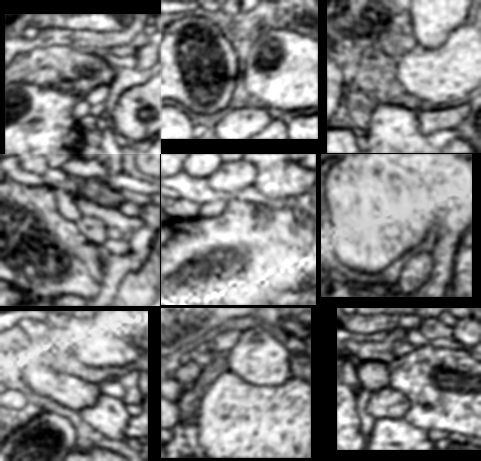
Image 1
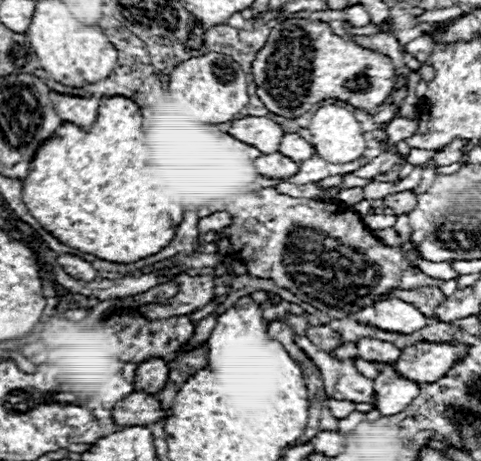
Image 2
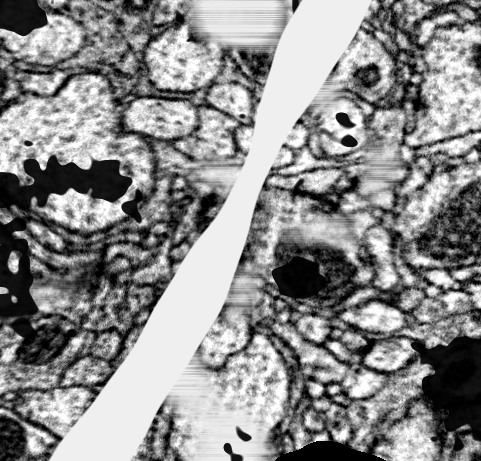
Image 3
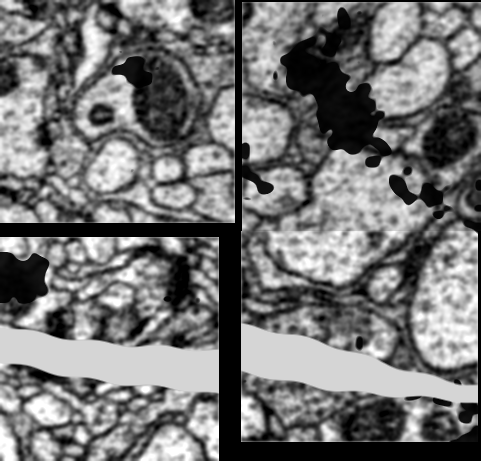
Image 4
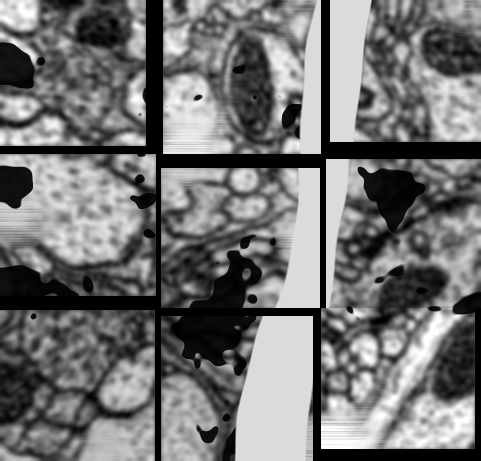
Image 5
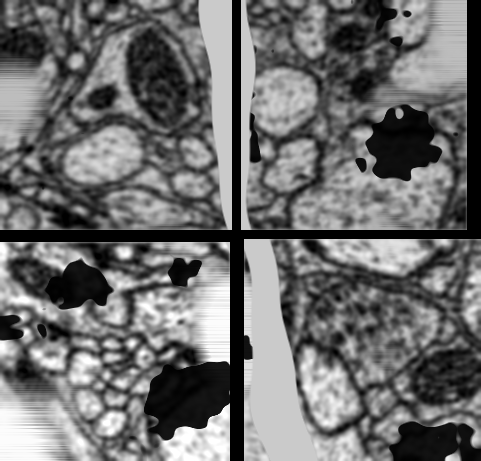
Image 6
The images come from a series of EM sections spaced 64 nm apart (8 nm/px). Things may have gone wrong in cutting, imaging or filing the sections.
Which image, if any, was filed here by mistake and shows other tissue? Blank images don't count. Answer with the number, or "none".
none

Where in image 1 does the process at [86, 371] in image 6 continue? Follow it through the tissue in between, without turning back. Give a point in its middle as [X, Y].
[103, 350]

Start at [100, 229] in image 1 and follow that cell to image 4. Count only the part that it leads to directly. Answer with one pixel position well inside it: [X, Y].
[55, 255]

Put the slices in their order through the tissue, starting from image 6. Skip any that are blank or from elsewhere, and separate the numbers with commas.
6, 5, 4, 3, 2, 1

